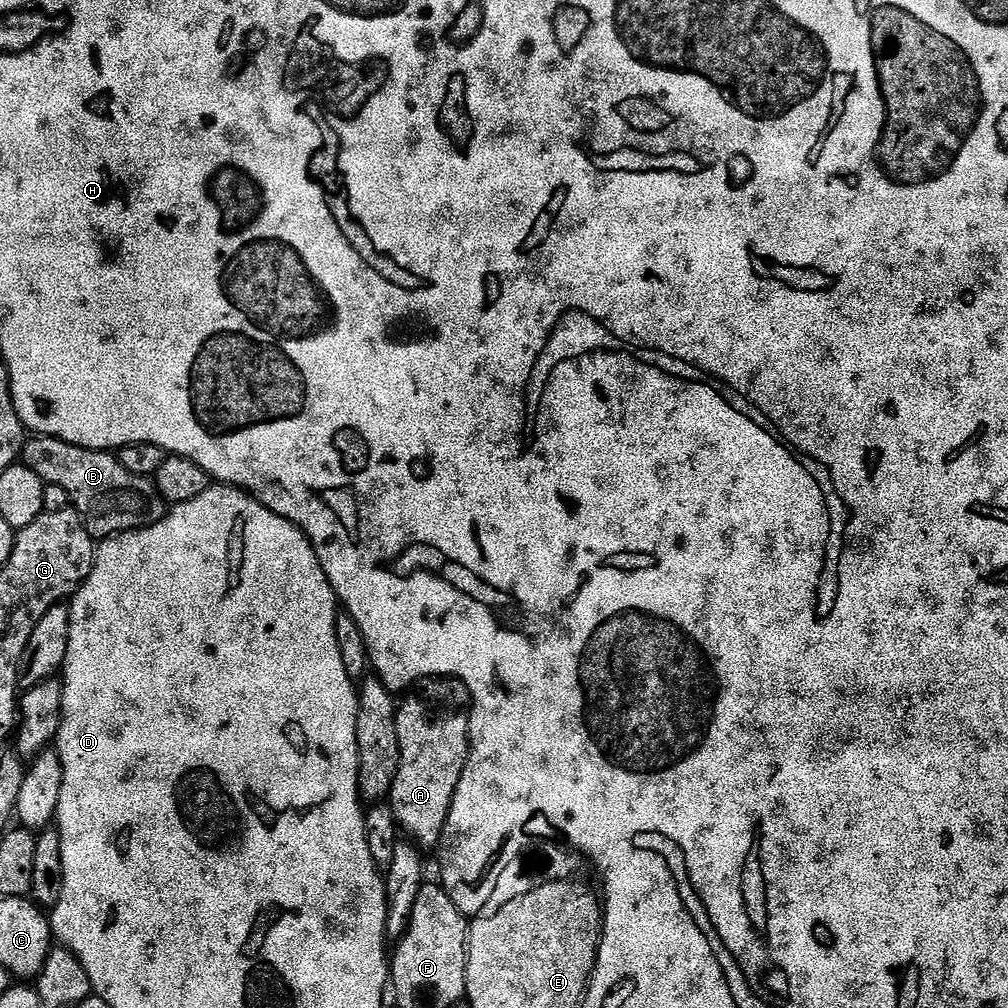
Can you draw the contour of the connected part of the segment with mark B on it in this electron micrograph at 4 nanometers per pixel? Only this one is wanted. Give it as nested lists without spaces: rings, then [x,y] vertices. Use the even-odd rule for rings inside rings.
[[[36,434],[25,439],[22,462],[30,470],[34,470],[34,474],[38,474],[38,478],[42,478],[45,484],[62,486],[62,490],[66,490],[71,507],[75,508],[78,515],[84,519],[86,530],[93,538],[107,538],[117,536],[119,532],[145,528],[166,515],[166,502],[156,488],[155,479],[130,474],[130,470],[126,470],[126,466],[122,466],[119,455],[113,454],[111,451],[74,446],[70,442],[53,436]]]

